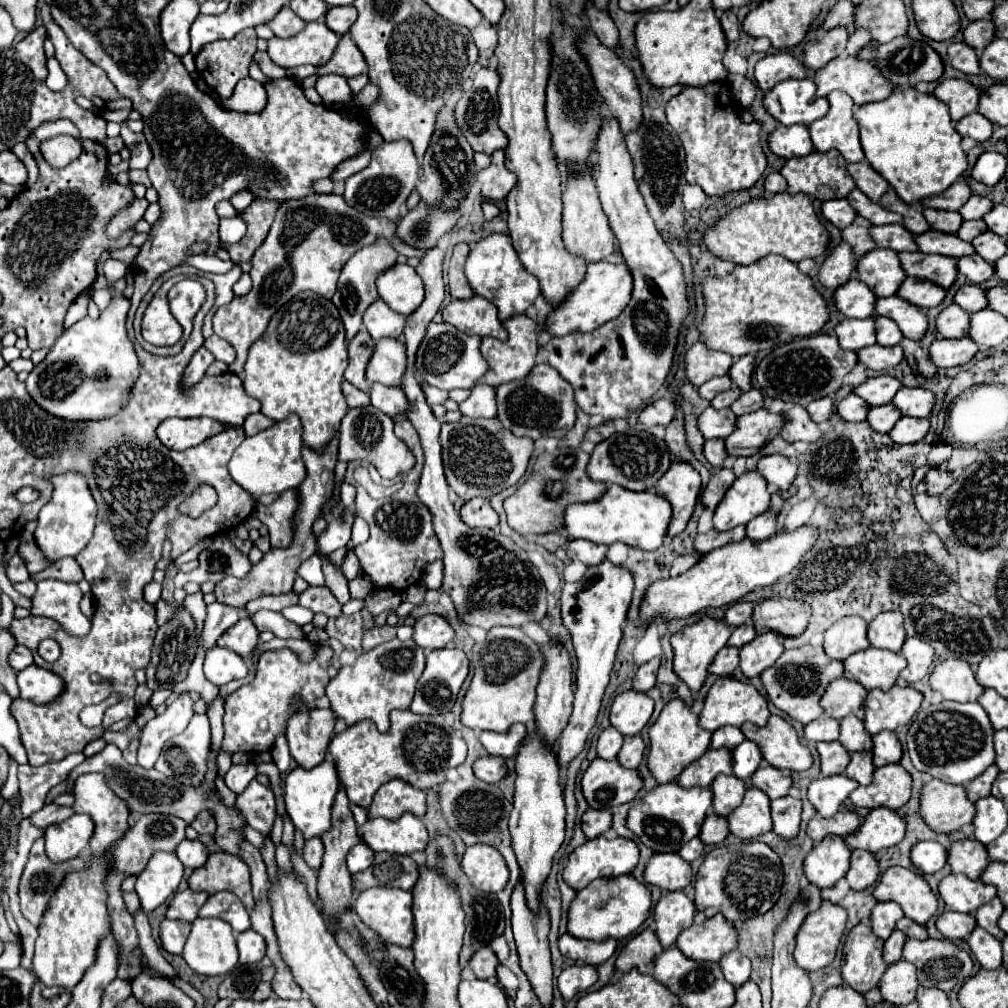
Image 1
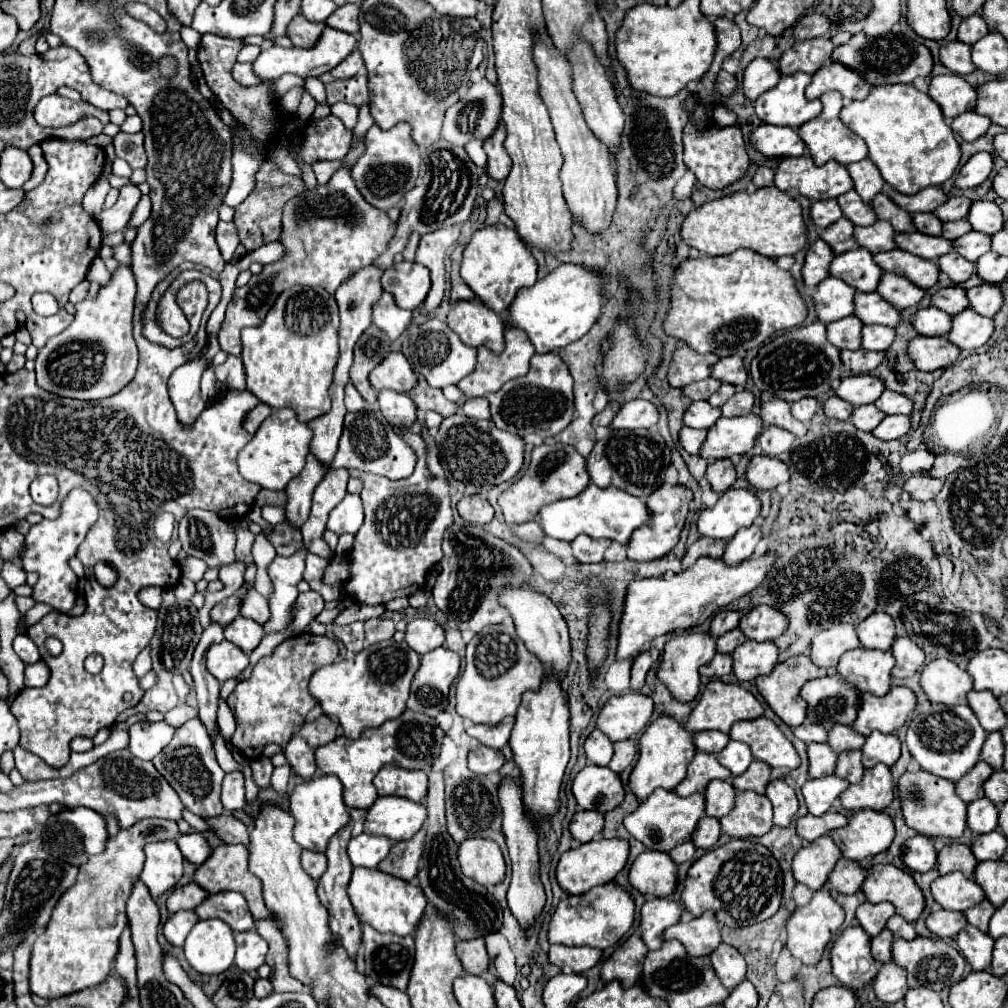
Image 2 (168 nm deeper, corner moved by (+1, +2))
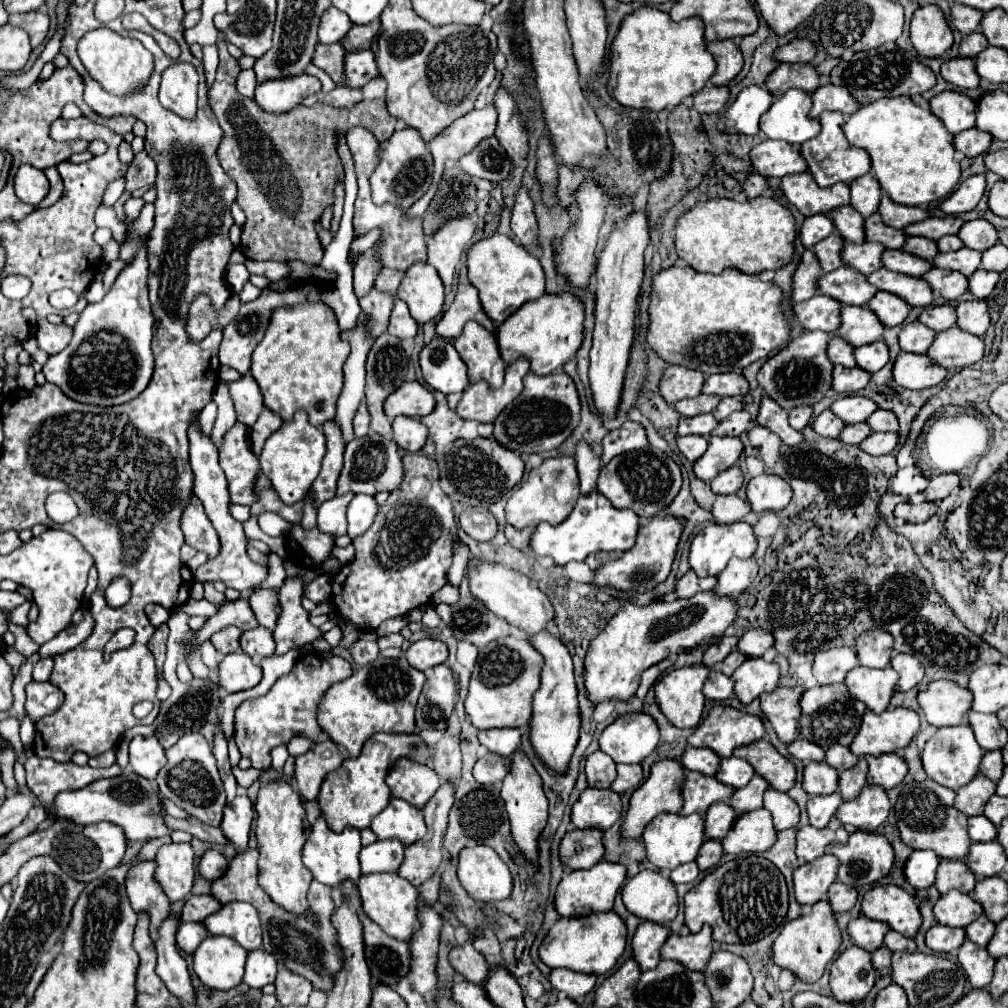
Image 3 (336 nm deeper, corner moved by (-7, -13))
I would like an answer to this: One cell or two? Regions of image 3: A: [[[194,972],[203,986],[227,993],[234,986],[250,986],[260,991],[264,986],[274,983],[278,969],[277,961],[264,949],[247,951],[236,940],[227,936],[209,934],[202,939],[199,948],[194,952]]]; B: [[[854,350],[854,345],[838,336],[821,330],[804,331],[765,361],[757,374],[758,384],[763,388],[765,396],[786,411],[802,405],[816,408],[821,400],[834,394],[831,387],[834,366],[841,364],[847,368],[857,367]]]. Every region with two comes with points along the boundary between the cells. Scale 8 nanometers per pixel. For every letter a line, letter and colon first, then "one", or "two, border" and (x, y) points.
A: two, border (247, 951), (242, 975), (243, 983)
B: two, border (831, 335), (826, 344), (826, 354), (827, 358), (834, 365)

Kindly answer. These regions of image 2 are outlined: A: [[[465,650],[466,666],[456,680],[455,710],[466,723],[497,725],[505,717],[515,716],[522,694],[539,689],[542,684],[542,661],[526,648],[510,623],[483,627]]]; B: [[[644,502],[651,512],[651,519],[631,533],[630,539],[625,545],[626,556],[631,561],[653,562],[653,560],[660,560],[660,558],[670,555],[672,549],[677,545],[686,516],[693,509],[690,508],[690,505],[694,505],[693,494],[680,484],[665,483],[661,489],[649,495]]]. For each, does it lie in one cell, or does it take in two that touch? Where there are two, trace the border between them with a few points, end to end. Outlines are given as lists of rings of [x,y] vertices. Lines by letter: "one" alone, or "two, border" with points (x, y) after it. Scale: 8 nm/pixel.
A: one
B: one

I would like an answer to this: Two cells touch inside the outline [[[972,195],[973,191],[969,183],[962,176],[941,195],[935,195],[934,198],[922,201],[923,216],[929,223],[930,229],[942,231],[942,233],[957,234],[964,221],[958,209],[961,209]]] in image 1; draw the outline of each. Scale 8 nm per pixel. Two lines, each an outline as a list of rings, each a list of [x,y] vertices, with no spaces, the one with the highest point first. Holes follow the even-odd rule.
[[[964,176],[955,181],[949,189],[943,191],[941,195],[935,195],[934,198],[927,198],[922,201],[924,208],[943,209],[947,211],[958,211],[961,209],[969,198],[973,195],[973,191],[967,183]]]
[[[924,208],[923,216],[930,225],[930,229],[934,231],[942,231],[942,233],[957,234],[959,227],[963,223],[964,219],[961,212],[947,211],[943,209]]]

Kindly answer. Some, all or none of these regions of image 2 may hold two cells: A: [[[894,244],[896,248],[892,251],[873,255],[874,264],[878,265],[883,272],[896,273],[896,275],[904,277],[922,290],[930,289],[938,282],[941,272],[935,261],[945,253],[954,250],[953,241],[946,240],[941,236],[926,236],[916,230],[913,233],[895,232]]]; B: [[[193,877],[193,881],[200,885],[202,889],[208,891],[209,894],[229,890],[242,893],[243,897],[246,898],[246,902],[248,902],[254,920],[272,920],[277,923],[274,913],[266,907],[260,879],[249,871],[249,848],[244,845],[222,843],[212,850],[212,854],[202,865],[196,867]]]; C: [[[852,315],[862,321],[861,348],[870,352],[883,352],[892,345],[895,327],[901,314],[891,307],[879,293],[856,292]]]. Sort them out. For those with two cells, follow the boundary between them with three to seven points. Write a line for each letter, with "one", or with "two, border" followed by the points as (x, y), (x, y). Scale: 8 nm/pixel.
A: two, border (896, 248), (899, 247), (903, 251), (911, 252), (916, 256), (934, 262)
B: one
C: two, border (863, 325), (884, 324), (894, 328)

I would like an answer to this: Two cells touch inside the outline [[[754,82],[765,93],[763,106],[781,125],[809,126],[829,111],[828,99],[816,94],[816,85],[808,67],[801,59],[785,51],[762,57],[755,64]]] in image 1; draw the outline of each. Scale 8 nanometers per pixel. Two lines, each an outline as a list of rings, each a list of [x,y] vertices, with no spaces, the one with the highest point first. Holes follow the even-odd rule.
[[[782,52],[762,57],[754,68],[754,82],[764,93],[787,79],[806,79],[810,77],[808,67],[802,60]]]
[[[813,77],[787,79],[764,94],[763,106],[781,125],[811,125],[829,111],[826,97],[816,94]]]

